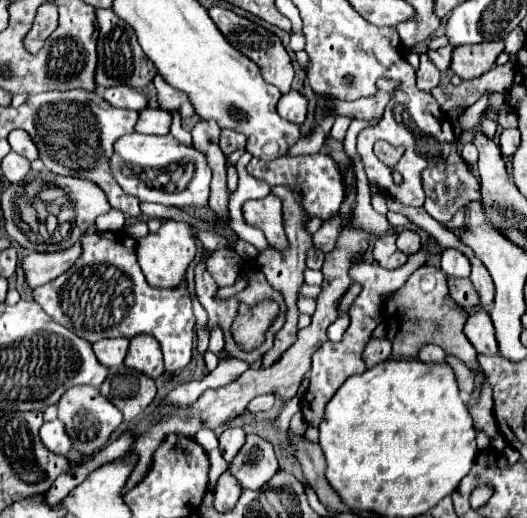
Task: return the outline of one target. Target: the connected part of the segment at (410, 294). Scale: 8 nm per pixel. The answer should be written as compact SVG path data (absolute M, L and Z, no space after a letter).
M423 264L421 268L417 268L407 278L407 282L397 292L393 292L393 296L389 296L385 300L385 314L387 314L387 322L385 322L387 340L393 344L393 358L397 358L397 360L399 358L417 358L419 350L425 344L441 346L449 356L459 358L469 370L473 370L475 392L473 392L473 398L469 398L467 406L471 408L479 402L485 374L477 362L477 352L473 350L471 342L467 340L467 336L463 332L469 312L451 300L449 290L447 290L447 276L439 268L435 268L431 264Z

